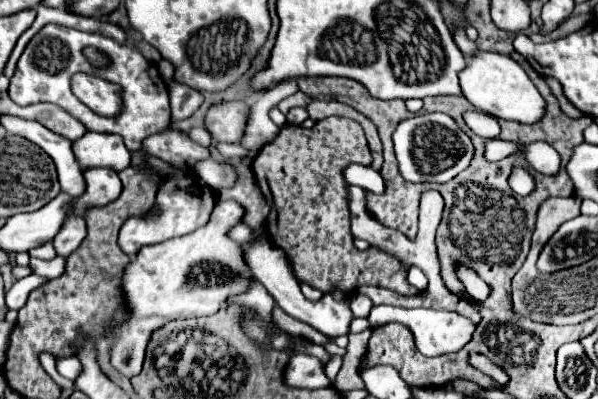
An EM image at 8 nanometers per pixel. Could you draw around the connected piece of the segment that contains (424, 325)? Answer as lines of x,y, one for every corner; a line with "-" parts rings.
374,306
368,314
368,322
372,328
388,324
388,322
398,322
404,324
412,334
416,348
424,356
442,356
450,352
458,352
464,344
470,342
476,324
470,322
468,318
460,316
458,312
446,312
446,310
428,310
428,308
416,308
416,310
406,310
398,306

